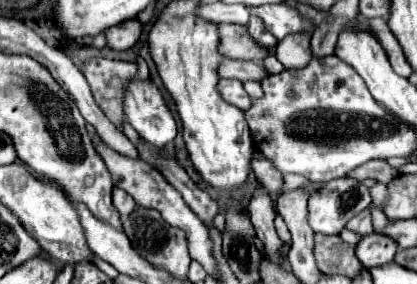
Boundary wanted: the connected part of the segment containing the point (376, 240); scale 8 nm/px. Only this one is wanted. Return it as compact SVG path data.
M372 232L360 240L360 244L356 246L356 256L366 268L374 268L392 262L396 250L398 244L390 236Z

